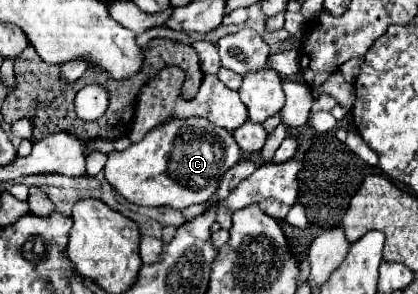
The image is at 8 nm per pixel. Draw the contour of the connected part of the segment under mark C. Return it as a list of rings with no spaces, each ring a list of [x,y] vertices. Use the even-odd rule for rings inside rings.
[[[173,119],[149,131],[123,153],[109,153],[105,165],[107,183],[129,203],[141,207],[185,209],[209,201],[221,177],[239,161],[241,149],[233,135],[207,119]]]

